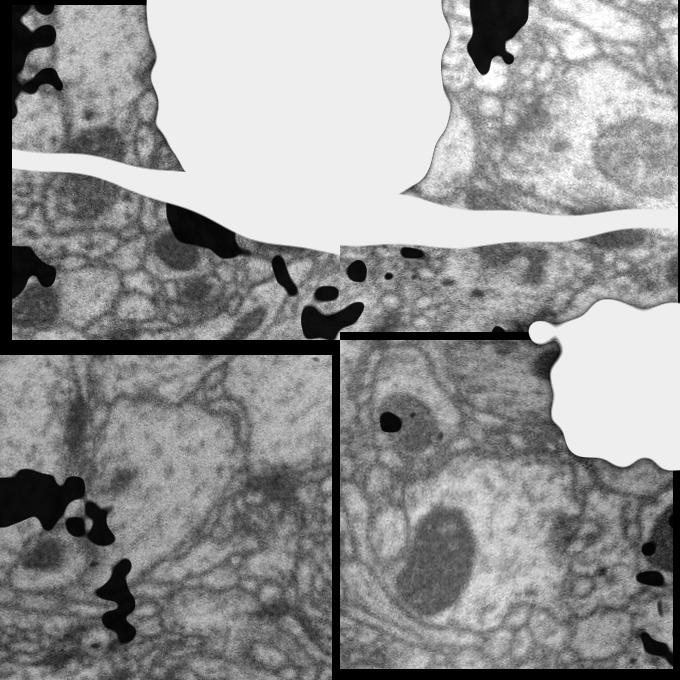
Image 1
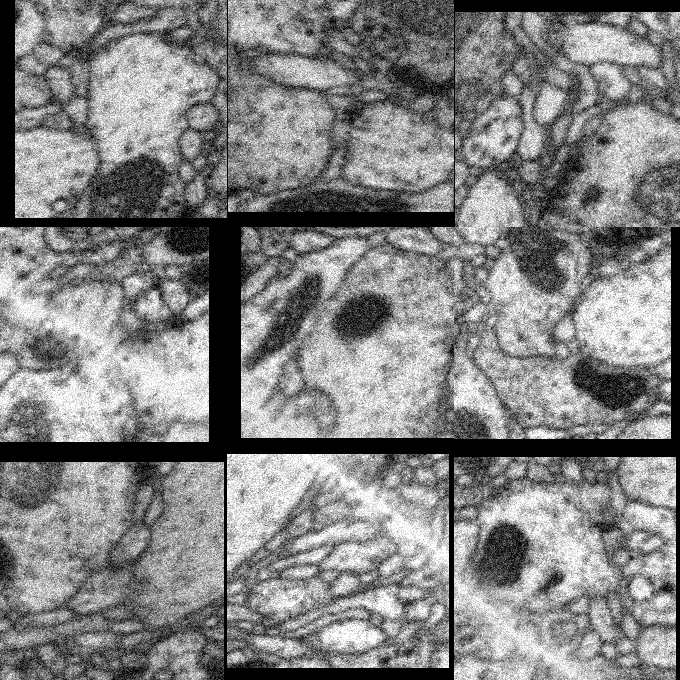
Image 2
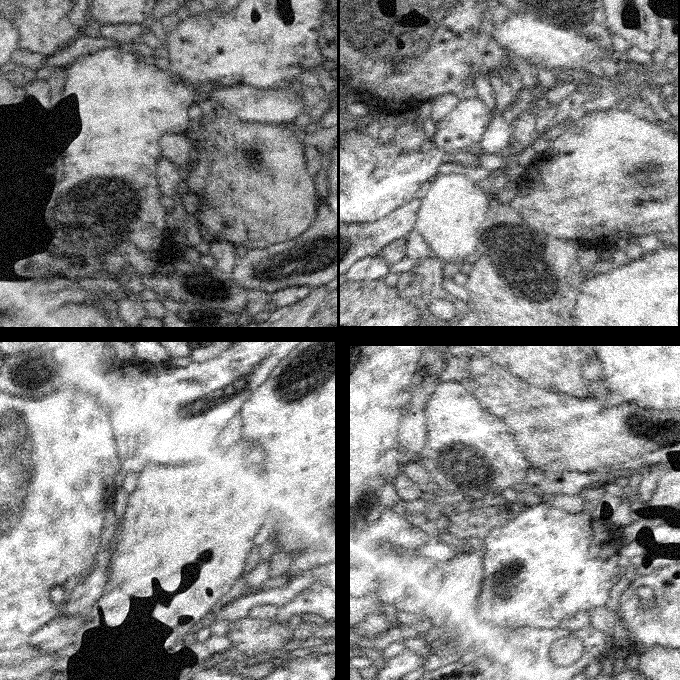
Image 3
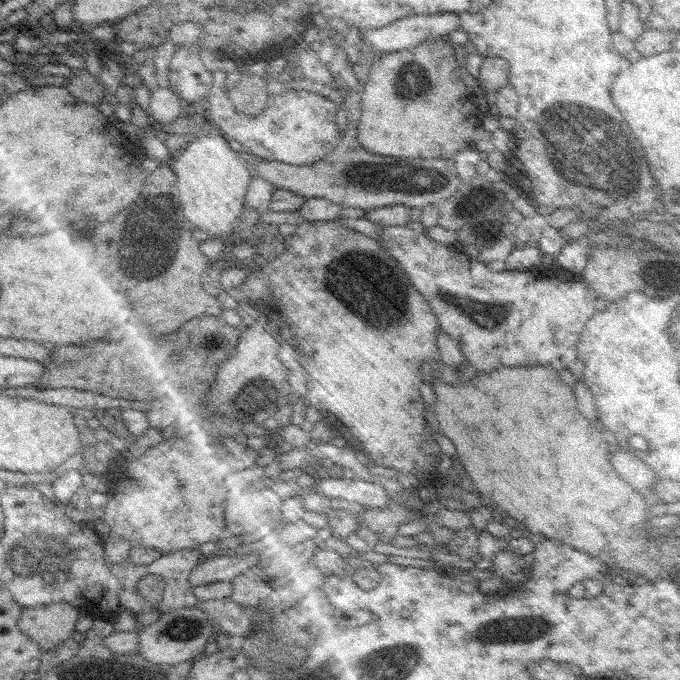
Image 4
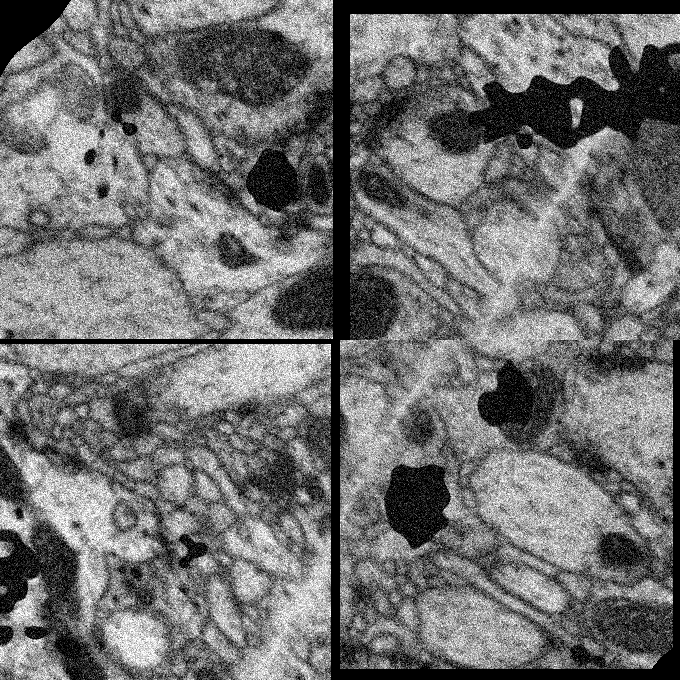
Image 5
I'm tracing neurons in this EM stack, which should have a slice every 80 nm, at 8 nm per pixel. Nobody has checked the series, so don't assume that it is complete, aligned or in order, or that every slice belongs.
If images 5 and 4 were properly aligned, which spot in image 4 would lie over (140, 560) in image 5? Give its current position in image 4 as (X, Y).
(326, 603)

